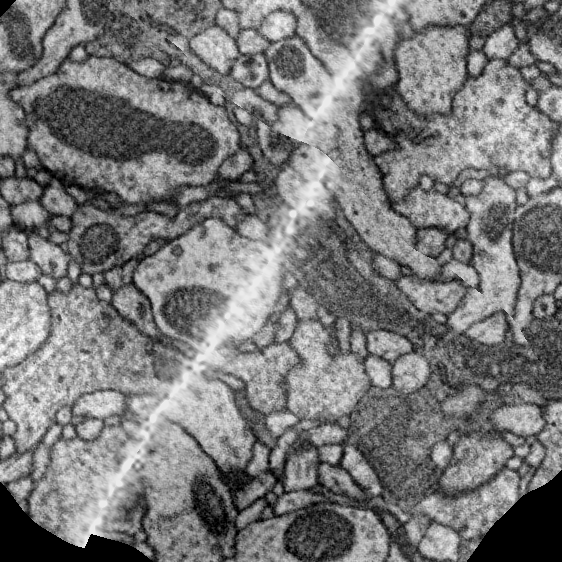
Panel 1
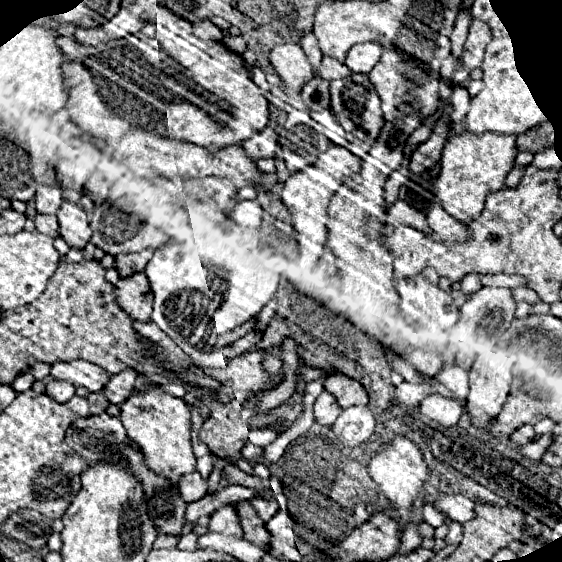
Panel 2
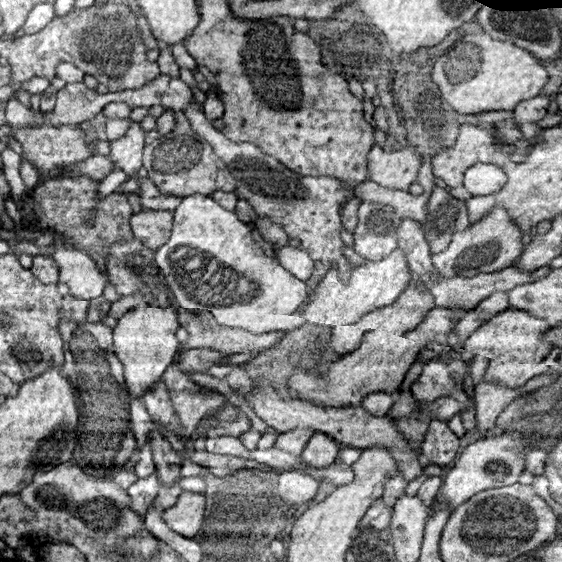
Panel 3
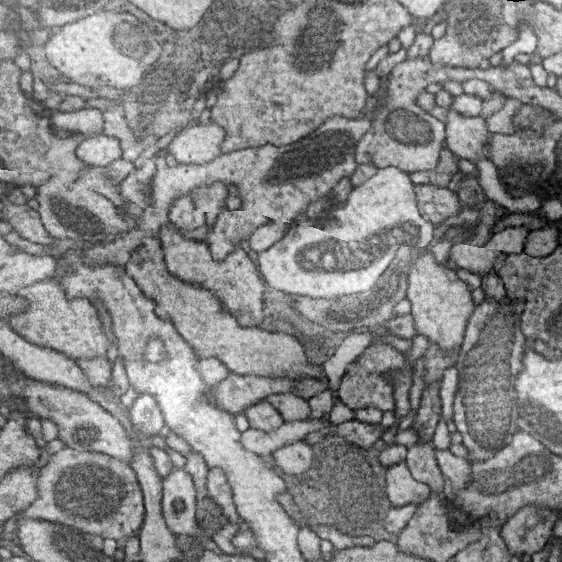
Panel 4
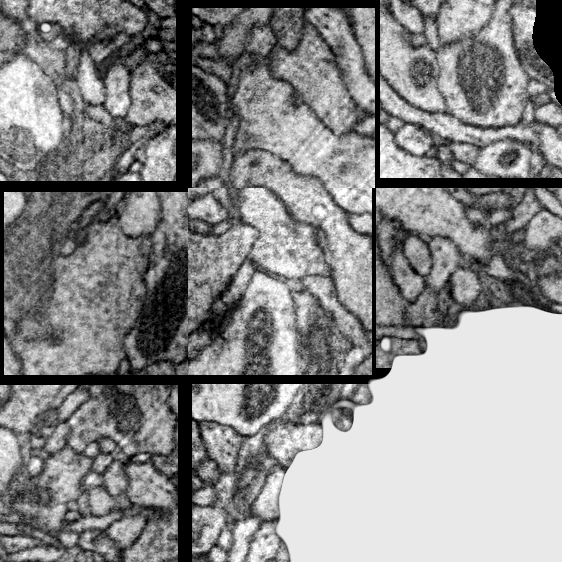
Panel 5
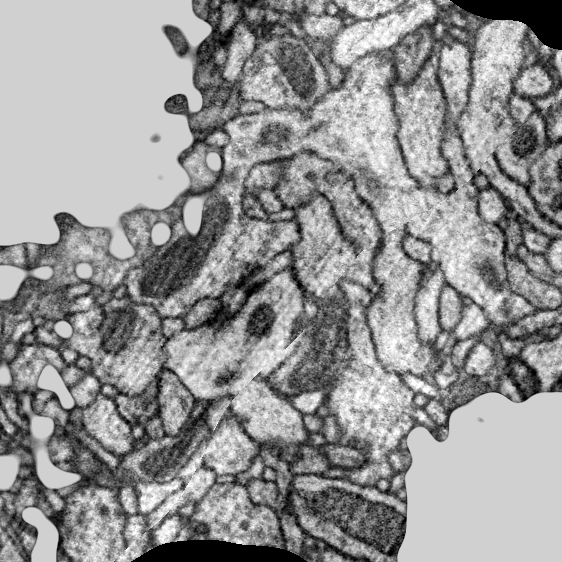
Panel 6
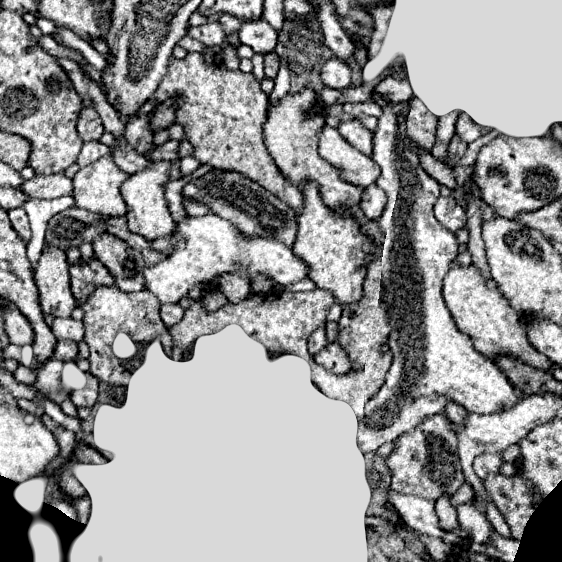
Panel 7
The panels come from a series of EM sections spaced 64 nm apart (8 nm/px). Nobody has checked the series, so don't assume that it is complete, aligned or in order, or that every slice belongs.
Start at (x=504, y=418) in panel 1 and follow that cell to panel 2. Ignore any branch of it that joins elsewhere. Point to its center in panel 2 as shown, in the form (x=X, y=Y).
(x=458, y=508)

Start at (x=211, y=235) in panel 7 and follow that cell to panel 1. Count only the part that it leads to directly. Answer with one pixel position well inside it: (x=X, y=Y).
(x=217, y=291)

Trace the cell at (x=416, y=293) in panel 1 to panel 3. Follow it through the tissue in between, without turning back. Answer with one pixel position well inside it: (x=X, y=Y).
(x=395, y=489)

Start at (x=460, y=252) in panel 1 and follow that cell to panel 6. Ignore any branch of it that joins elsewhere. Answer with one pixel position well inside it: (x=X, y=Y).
(x=535, y=241)

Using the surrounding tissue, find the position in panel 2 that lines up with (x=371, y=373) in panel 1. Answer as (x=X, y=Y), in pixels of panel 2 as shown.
(x=320, y=410)

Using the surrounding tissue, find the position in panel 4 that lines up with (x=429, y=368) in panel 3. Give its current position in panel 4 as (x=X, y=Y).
(x=158, y=335)

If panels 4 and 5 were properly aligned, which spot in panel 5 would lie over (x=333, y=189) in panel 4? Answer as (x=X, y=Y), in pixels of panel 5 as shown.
(x=188, y=331)

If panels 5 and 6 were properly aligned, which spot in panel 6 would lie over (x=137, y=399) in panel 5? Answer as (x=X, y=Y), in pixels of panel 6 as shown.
(x=130, y=329)

